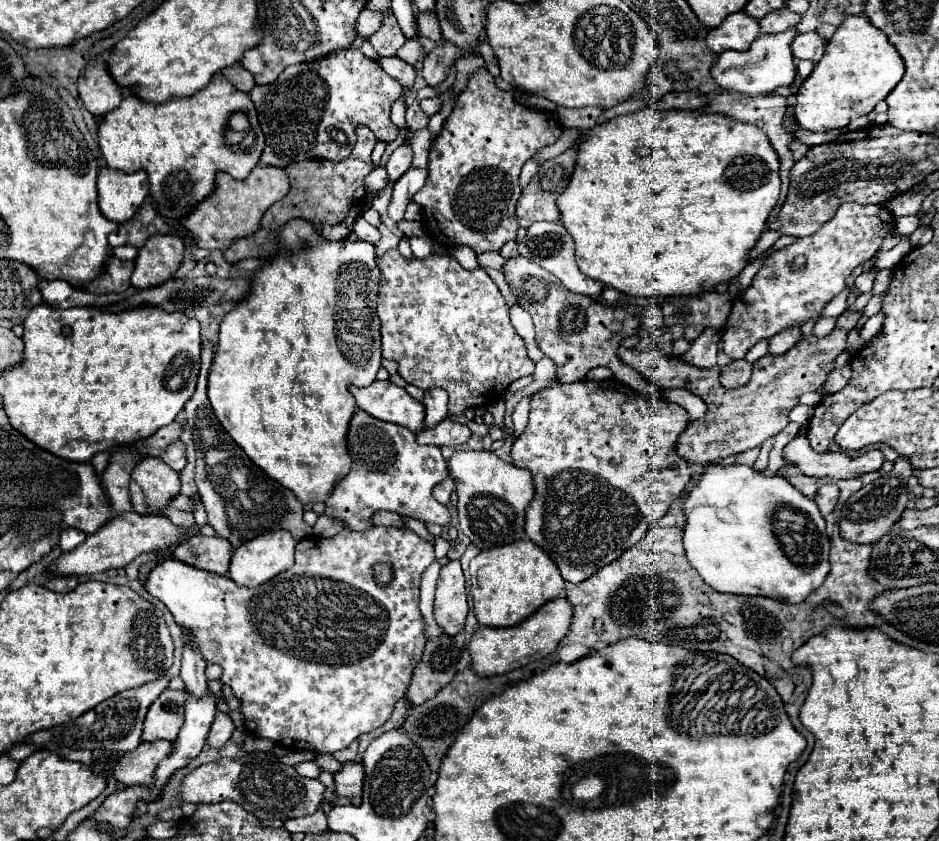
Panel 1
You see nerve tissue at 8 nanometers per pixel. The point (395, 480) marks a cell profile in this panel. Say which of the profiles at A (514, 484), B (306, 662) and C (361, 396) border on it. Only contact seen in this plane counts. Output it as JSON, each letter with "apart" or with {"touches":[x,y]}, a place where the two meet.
{"A":{"touches":[447,468]},"B":{"touches":[358,530]},"C":{"touches":[386,420]}}

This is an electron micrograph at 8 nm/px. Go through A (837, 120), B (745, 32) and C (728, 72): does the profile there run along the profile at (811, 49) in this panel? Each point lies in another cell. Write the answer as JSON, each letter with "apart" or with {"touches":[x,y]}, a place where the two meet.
{"A":{"touches":[823,52]},"B":"apart","C":{"touches":[791,49]}}

